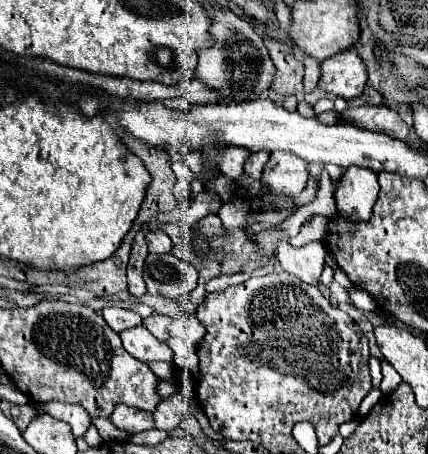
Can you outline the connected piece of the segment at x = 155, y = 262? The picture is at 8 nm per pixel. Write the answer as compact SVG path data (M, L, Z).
M151 253L145 261L145 283L149 295L161 297L181 297L197 287L197 269L179 261L173 253L155 255Z

